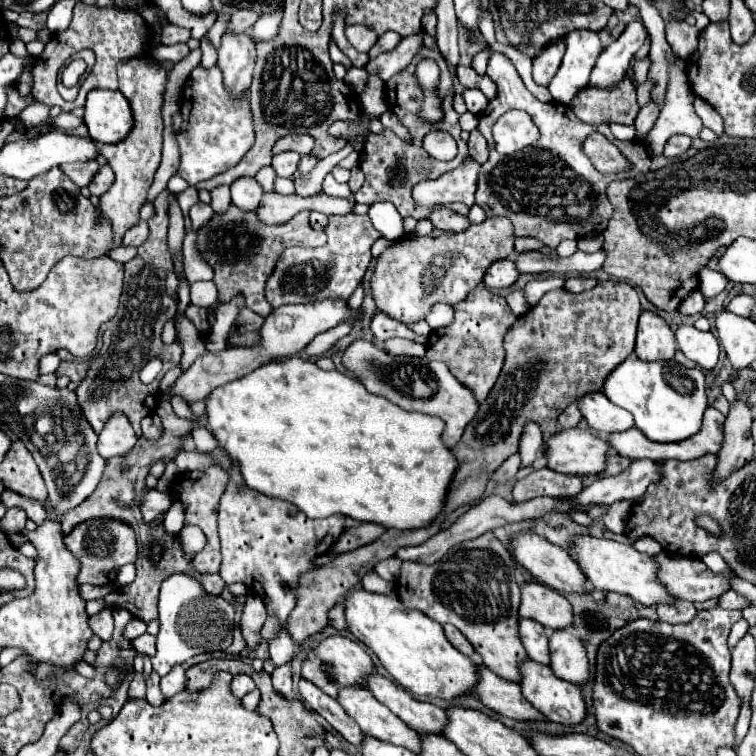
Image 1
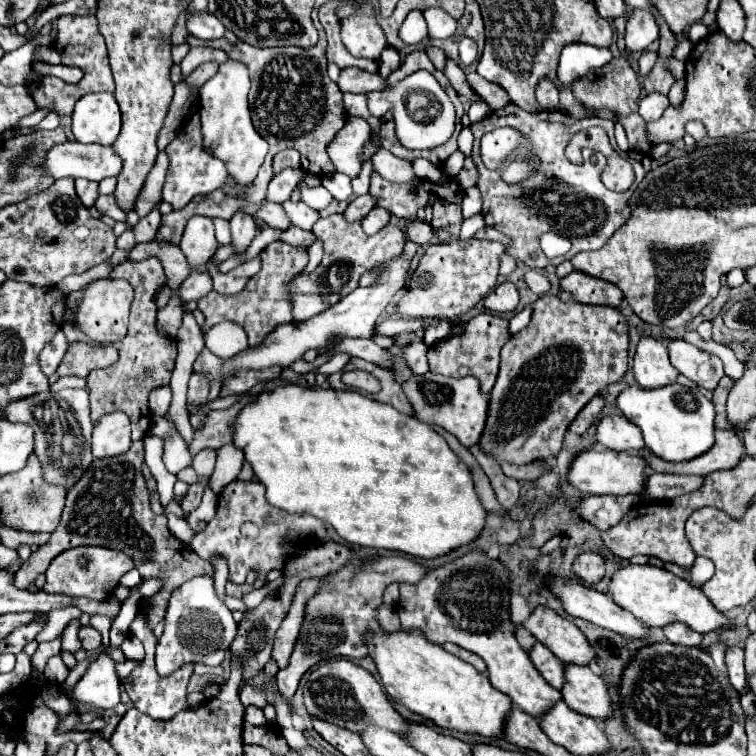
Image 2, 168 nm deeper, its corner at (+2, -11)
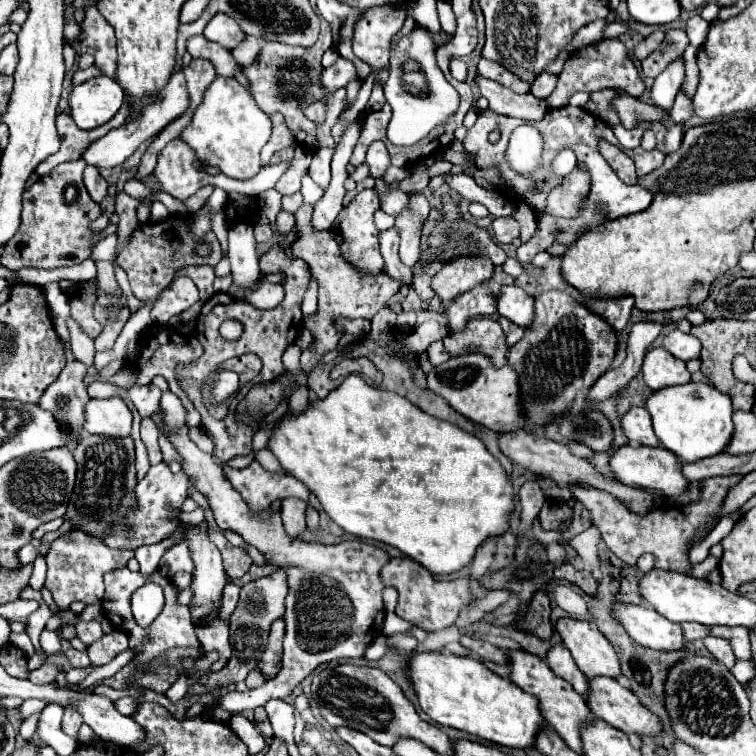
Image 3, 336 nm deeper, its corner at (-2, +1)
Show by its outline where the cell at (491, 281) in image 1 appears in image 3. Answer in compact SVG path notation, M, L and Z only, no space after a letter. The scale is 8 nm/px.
M504 284L498 292L498 312L506 318L510 318L512 322L516 322L518 326L532 324L532 316L534 316L534 298L528 296L522 288L514 286L514 284Z

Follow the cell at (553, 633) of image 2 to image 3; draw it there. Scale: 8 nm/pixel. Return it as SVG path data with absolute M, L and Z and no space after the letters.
M560 618L556 622L556 632L586 678L596 674L616 678L620 674L620 660L614 648L590 622Z

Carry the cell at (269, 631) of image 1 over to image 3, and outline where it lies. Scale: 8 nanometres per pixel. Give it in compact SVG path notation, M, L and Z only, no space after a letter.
M252 670L252 672L248 674L248 678L246 678L246 686L248 686L248 688L258 688L258 686L266 684L268 680L270 680L270 678L264 676L264 672L260 672L260 670Z

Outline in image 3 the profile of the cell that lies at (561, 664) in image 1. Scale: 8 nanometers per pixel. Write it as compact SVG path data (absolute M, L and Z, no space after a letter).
M594 676L588 680L588 696L584 694L584 700L586 700L586 706L590 708L590 712L612 724L614 728L622 730L622 732L630 732L630 734L648 734L648 736L654 736L662 730L660 726L660 720L646 708L640 704L640 700L624 686L620 686L614 678L608 678L608 676Z

